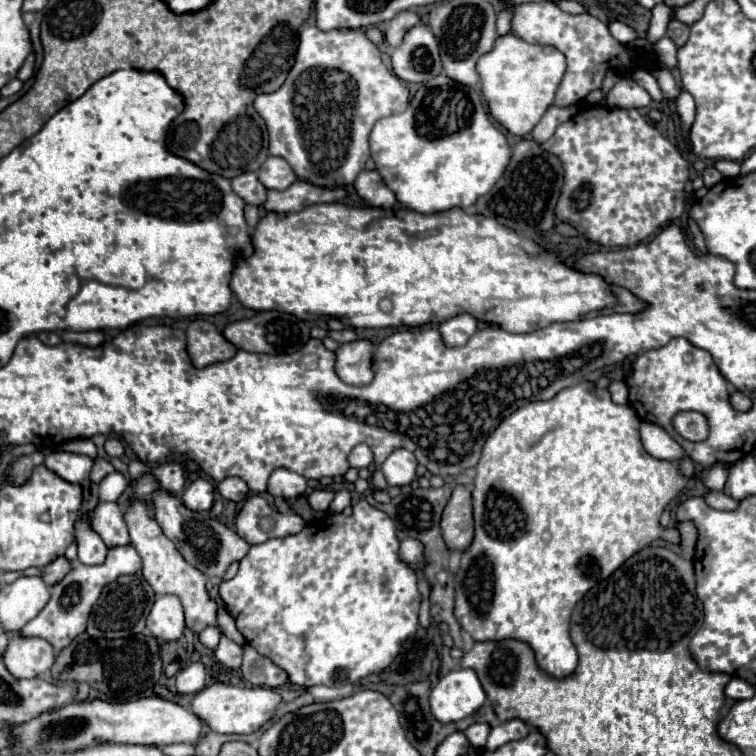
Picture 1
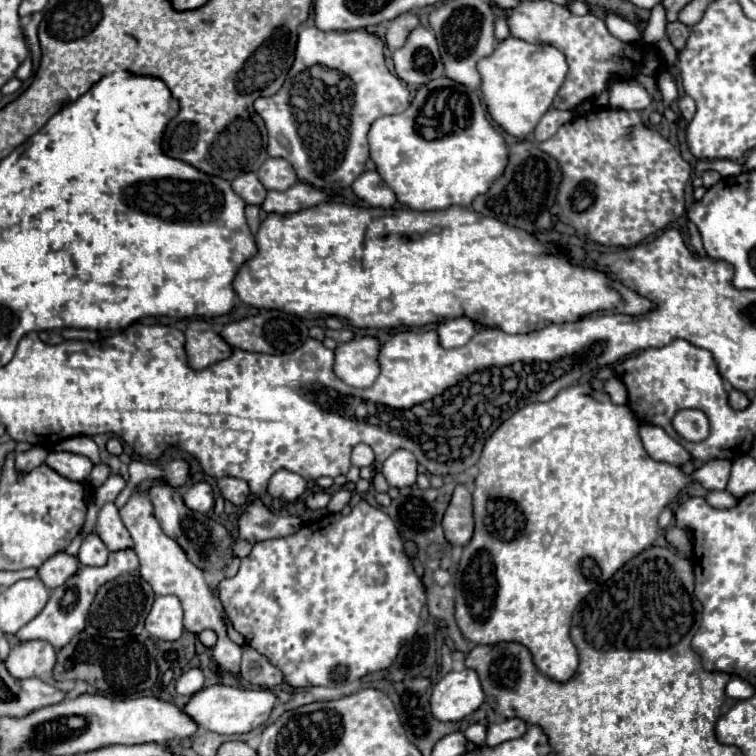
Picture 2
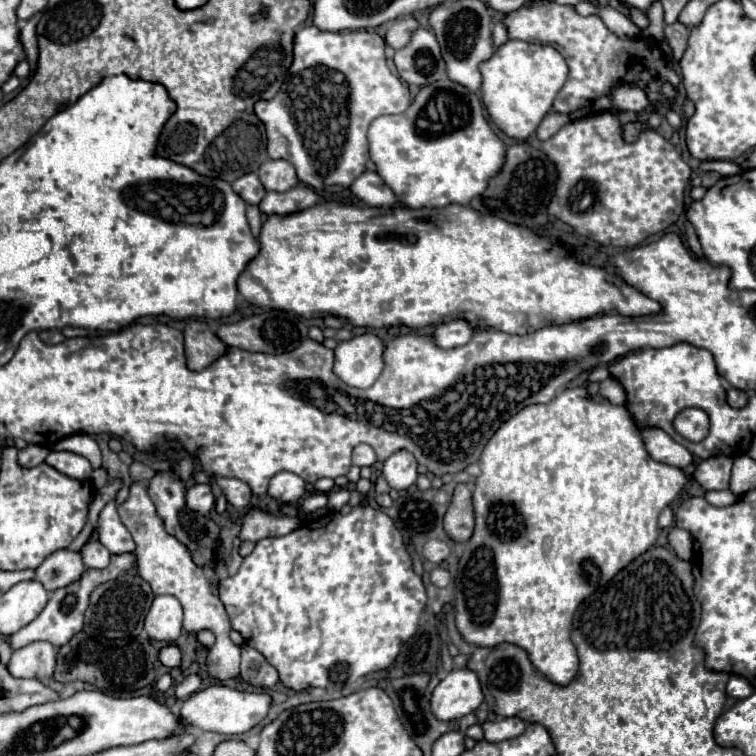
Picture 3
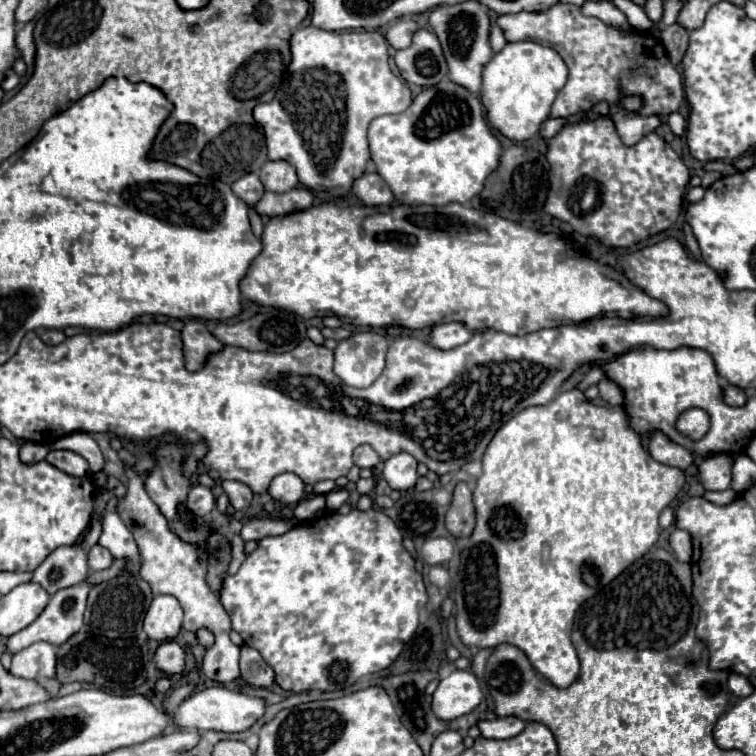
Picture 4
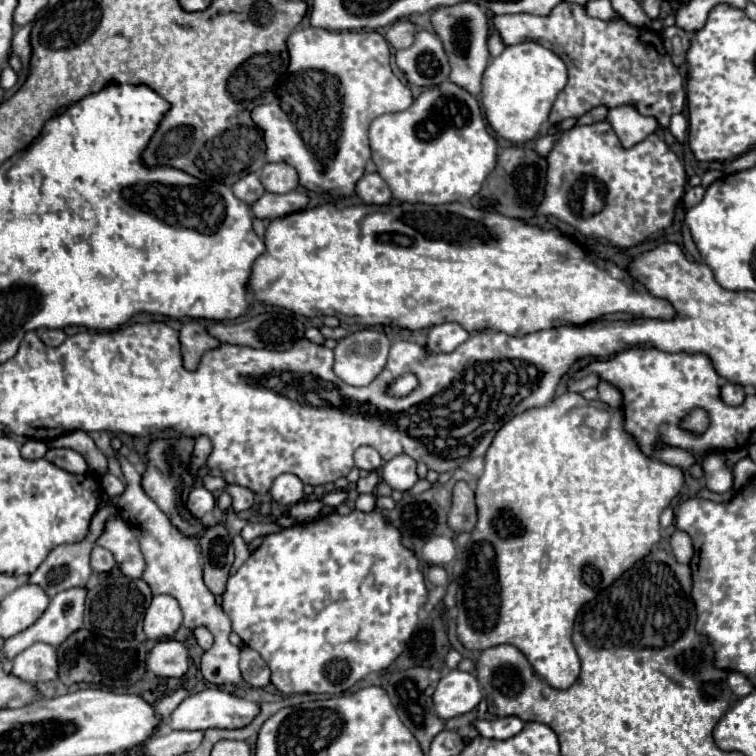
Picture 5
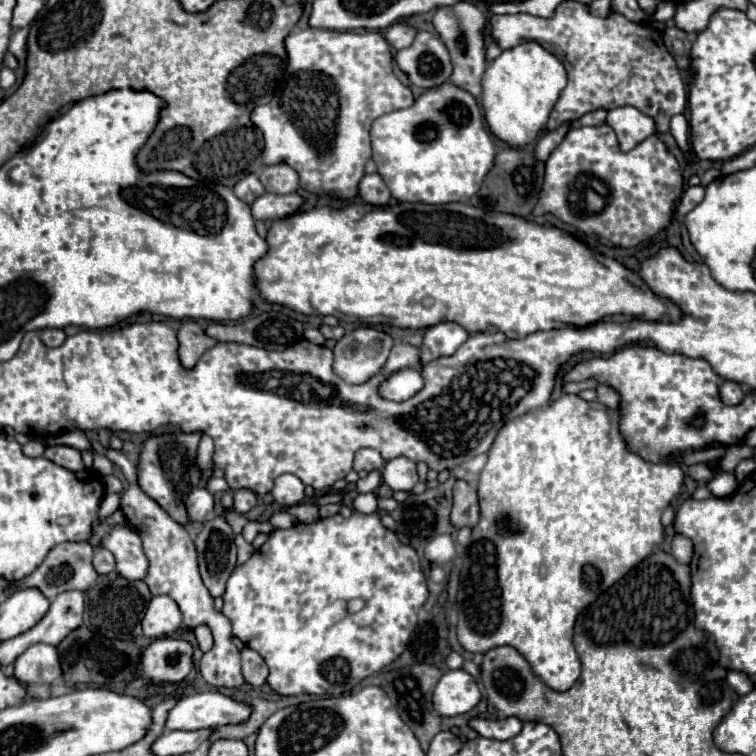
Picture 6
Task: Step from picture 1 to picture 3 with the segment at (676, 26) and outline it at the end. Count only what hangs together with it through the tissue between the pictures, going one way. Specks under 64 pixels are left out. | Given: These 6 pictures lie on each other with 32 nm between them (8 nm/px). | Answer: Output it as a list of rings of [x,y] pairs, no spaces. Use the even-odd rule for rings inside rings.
[[[674,22],[674,24],[668,24],[668,26],[666,26],[666,30],[664,30],[664,40],[666,40],[666,42],[672,46],[672,50],[674,50],[674,62],[678,62],[680,56],[682,56],[682,52],[686,50],[688,34],[690,34],[688,26],[684,26],[684,24],[680,24],[680,22]]]

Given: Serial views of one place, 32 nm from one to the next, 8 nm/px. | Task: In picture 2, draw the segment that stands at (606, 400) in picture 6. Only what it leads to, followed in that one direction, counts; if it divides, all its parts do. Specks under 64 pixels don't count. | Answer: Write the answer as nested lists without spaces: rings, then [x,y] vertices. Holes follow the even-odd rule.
[[[618,378],[608,380],[608,382],[606,382],[606,386],[604,386],[604,392],[608,392],[608,394],[610,394],[610,398],[612,398],[612,402],[614,402],[614,404],[626,404],[626,402],[628,402],[626,386],[624,386],[624,384],[622,384],[622,380],[618,380]]]

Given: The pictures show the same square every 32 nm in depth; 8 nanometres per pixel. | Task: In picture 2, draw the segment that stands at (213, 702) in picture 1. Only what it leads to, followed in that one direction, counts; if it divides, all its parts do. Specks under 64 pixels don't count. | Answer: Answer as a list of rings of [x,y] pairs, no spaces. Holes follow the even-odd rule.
[[[214,684],[196,692],[184,710],[198,722],[200,728],[218,732],[218,734],[246,734],[264,724],[274,710],[278,698],[270,690],[244,690],[236,686]]]

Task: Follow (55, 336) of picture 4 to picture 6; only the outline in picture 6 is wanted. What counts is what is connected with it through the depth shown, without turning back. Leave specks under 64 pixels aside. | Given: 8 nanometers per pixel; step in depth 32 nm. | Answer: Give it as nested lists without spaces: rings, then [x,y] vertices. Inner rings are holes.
[[[40,330],[40,340],[50,348],[60,346],[64,342],[64,338],[66,338],[64,330]]]

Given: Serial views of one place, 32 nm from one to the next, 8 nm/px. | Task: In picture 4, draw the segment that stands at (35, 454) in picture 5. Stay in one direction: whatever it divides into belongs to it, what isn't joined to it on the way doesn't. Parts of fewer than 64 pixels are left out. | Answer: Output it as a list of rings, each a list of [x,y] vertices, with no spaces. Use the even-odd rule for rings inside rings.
[[[26,442],[22,448],[20,448],[20,460],[24,464],[36,464],[36,462],[42,462],[48,454],[48,448],[42,446],[42,444],[32,444],[32,442]]]

